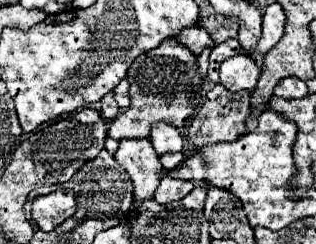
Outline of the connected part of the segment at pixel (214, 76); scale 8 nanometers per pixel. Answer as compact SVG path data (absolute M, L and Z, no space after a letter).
M235 37L233 39L227 39L227 41L219 43L219 45L215 45L215 49L211 51L211 59L209 59L209 77L211 77L211 81L219 83L219 65L225 59L229 59L229 57L241 53L241 51L243 51L241 49L241 43Z

